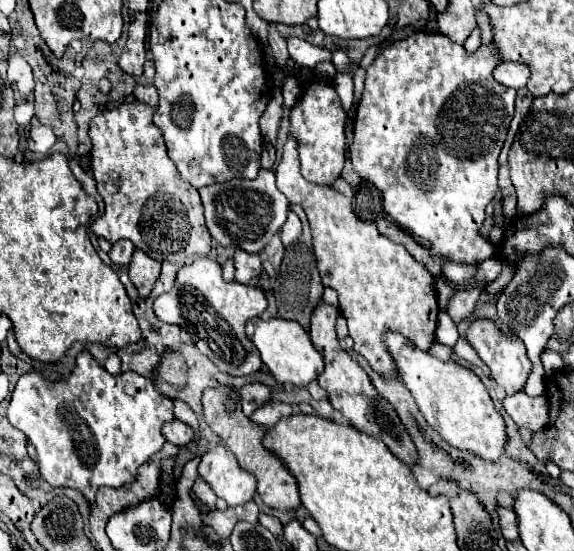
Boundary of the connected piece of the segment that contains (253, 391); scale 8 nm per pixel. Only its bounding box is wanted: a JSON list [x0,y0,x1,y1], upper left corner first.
[240,382,270,416]

